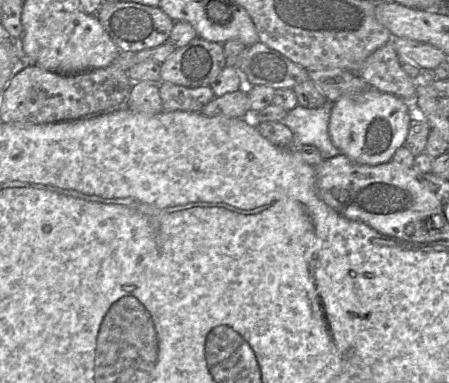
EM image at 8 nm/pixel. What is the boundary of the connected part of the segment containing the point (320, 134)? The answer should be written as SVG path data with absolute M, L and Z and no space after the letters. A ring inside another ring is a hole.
M328 101L313 109L297 105L280 121L292 131L294 145L314 146L324 160L341 154L333 145L328 132L332 104L333 102Z

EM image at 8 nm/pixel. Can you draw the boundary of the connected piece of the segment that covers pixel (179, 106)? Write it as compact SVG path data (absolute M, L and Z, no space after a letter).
M166 82L159 83L159 95L165 112L201 112L215 97L210 86L187 88Z

